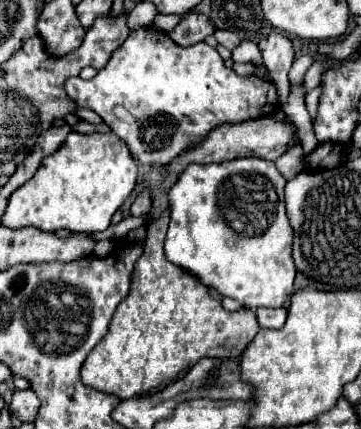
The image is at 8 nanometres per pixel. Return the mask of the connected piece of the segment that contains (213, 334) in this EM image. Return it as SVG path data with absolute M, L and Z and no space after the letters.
M169 207L159 219L147 225L147 241L143 255L137 259L131 277L129 295L119 303L115 317L111 319L107 335L97 343L81 367L81 381L97 391L113 393L119 399L133 399L161 391L175 379L179 379L189 367L193 367L201 357L235 357L241 355L249 341L257 335L259 323L255 313L249 309L225 311L219 301L209 295L209 289L197 281L191 273L185 273L179 265L165 261L163 239L169 225Z

